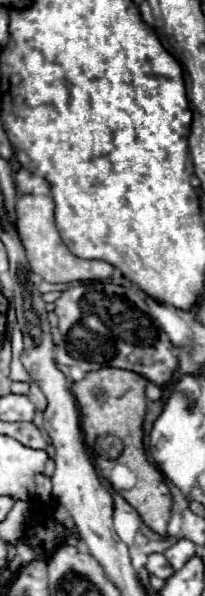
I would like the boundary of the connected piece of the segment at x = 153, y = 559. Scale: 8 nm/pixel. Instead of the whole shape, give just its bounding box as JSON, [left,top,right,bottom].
[145,553,173,579]

